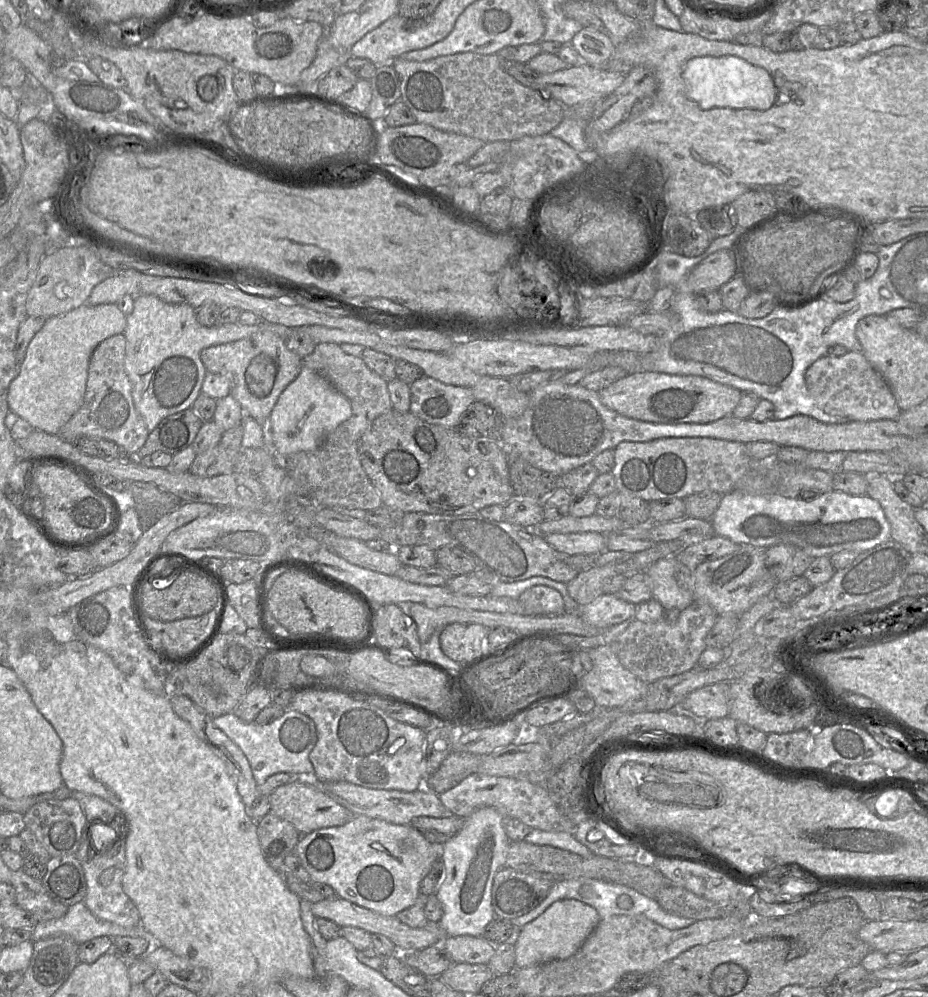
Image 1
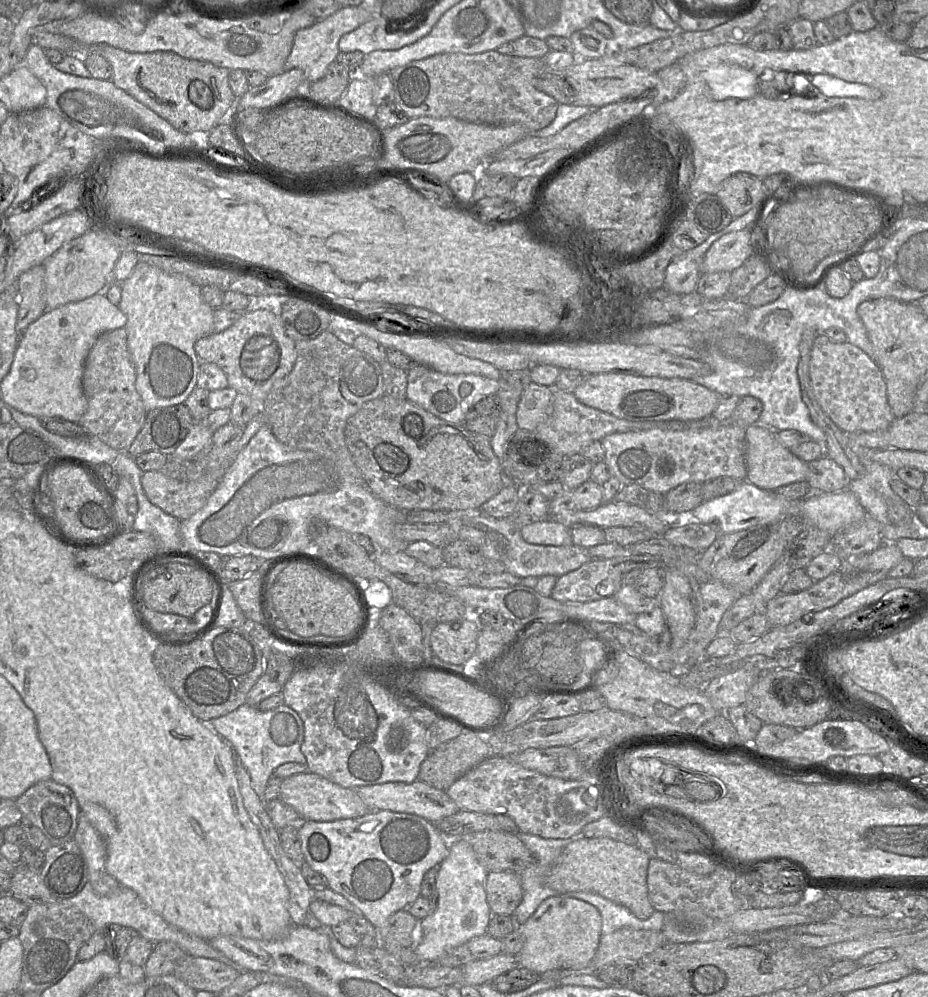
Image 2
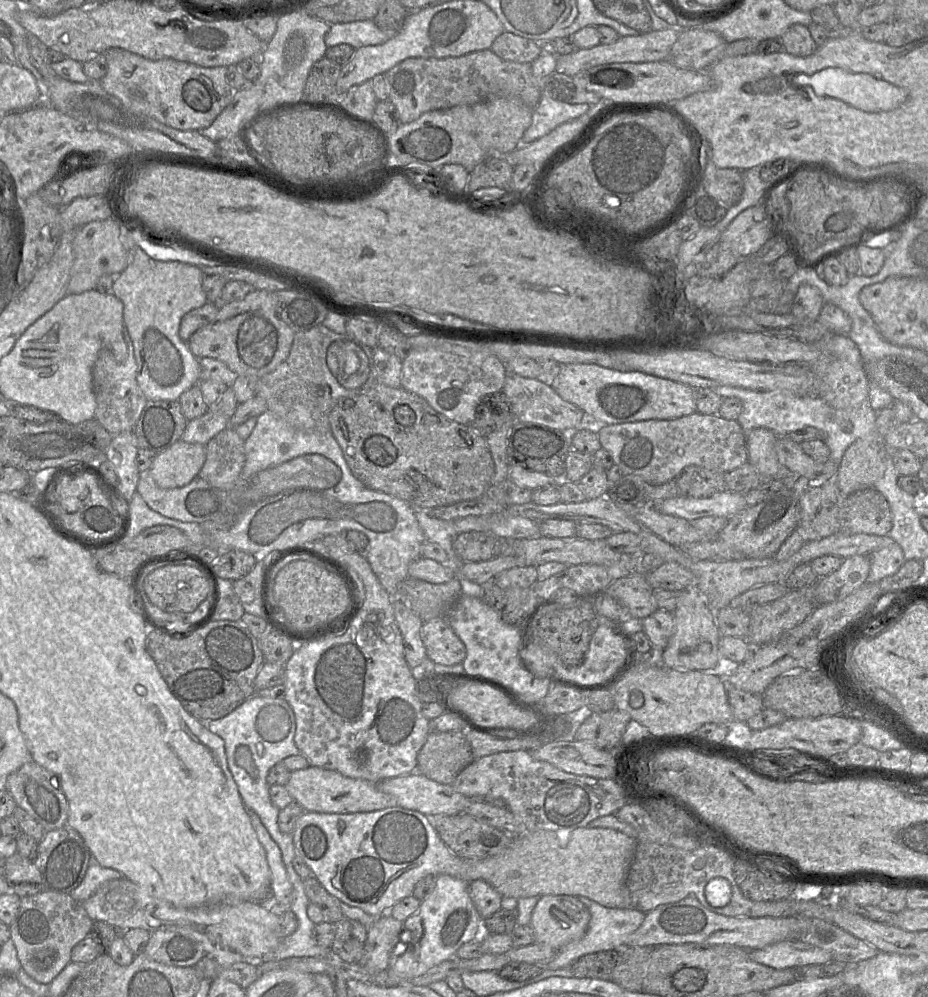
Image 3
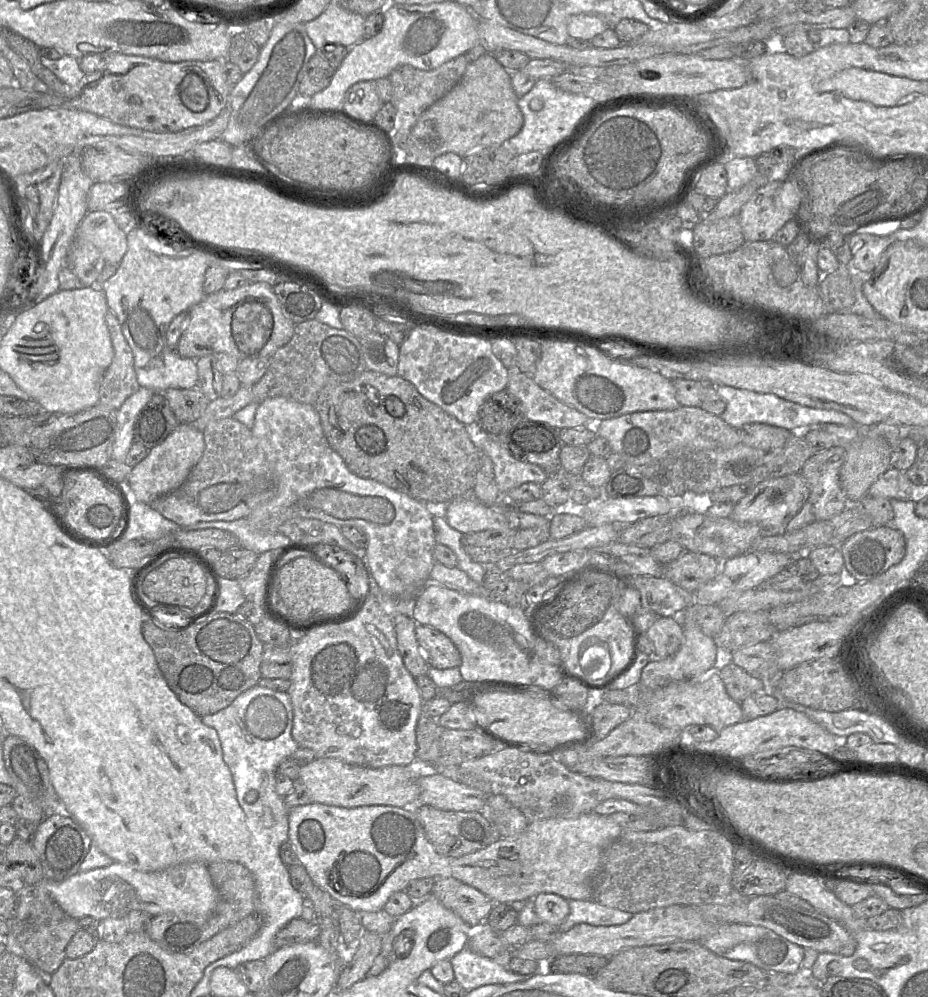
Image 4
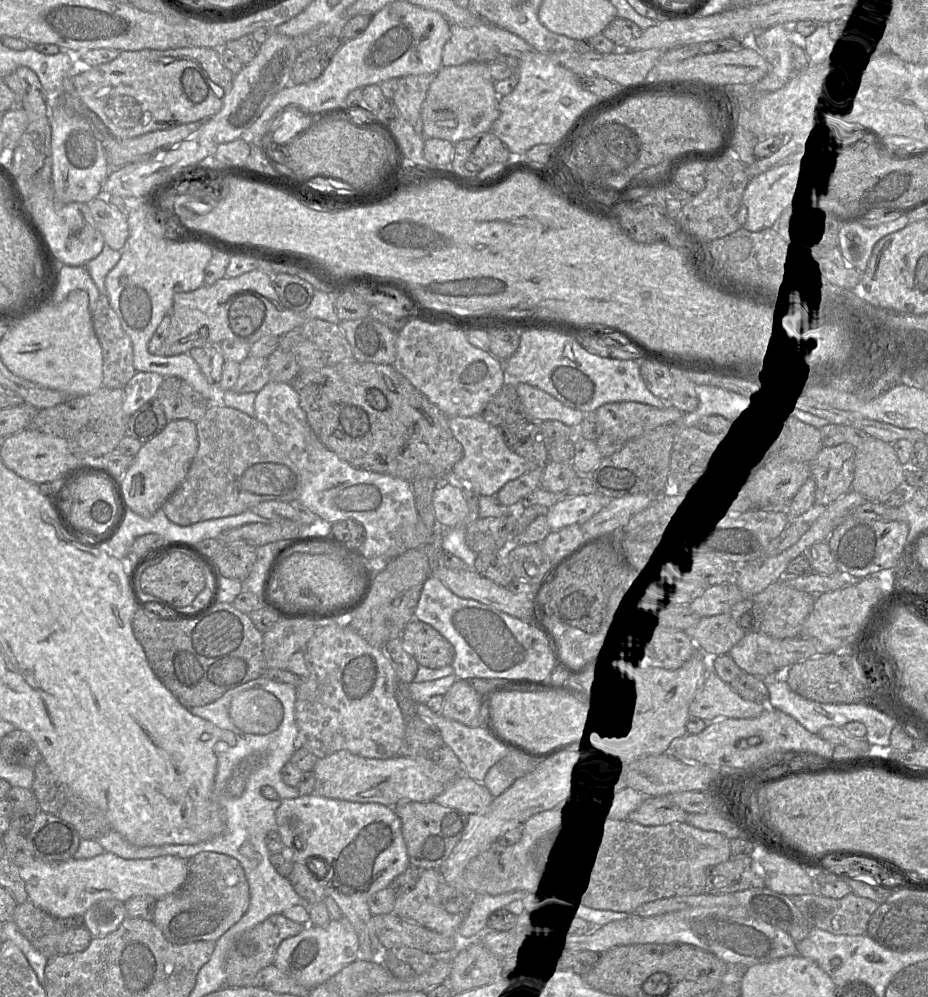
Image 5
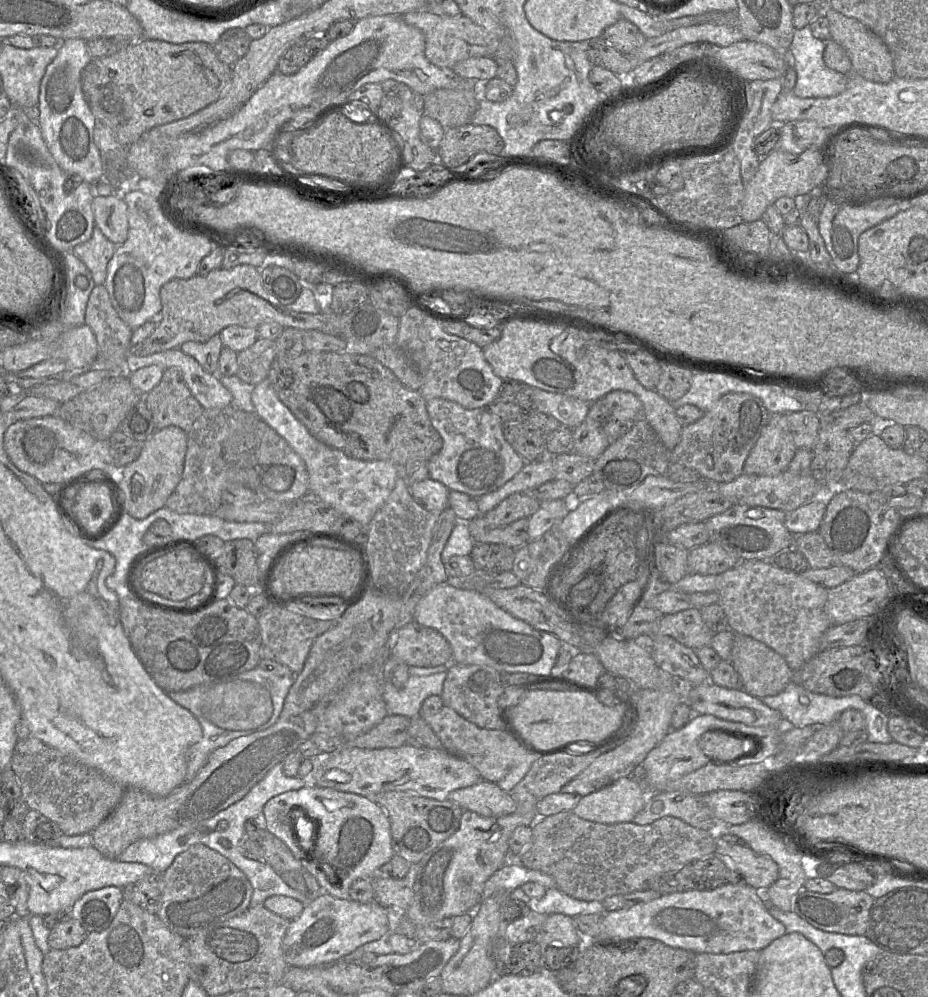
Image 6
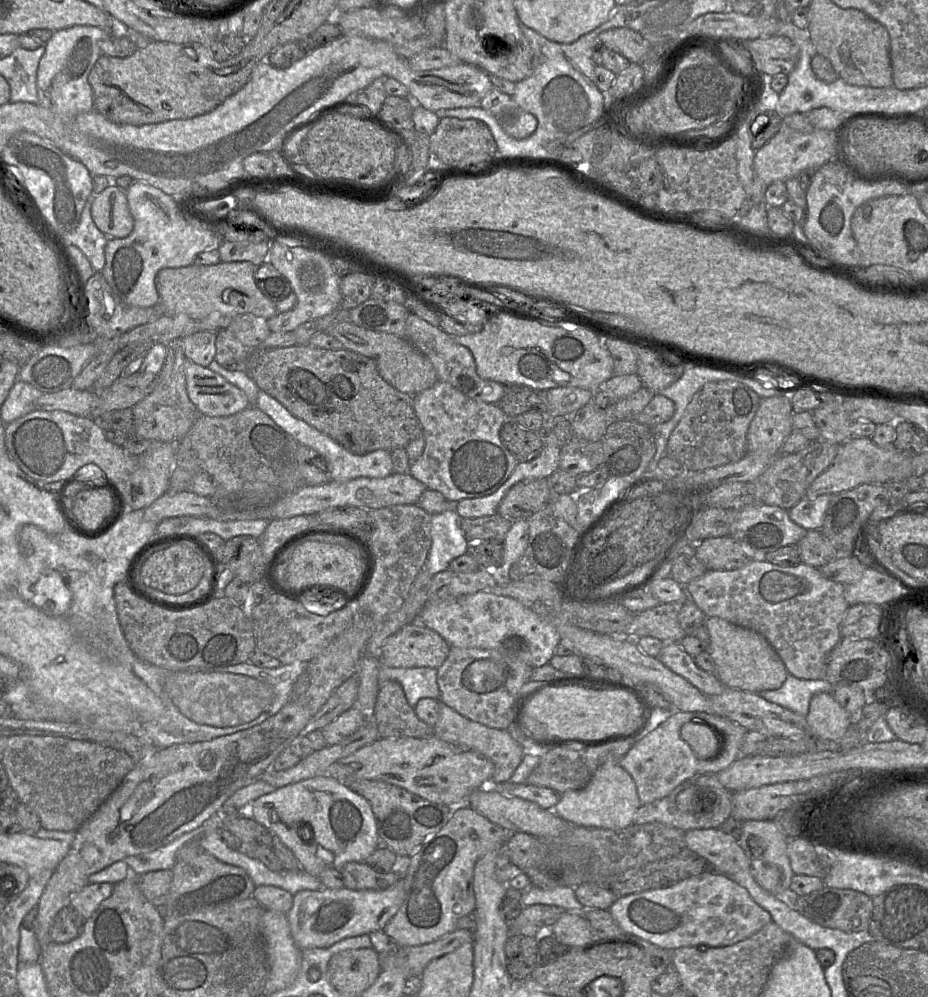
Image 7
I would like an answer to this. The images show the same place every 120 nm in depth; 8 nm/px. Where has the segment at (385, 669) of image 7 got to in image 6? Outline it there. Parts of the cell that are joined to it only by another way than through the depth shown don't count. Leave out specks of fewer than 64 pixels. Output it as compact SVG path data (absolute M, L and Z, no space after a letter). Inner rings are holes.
M439 672L427 676L410 675L406 686L397 689L386 682L386 693L393 715L408 718L420 716L423 701L430 696L441 696L446 673Z

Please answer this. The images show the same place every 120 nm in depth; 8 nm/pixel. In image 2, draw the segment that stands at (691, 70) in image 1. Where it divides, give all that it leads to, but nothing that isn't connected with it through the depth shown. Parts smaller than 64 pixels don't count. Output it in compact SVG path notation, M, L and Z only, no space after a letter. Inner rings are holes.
M720 64L703 70L709 96L715 100L730 97L748 99L757 94L757 75L738 65Z

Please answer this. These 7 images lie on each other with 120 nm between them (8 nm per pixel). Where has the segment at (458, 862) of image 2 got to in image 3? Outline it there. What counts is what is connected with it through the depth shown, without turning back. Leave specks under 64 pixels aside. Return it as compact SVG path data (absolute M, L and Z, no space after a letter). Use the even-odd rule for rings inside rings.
M449 875L437 877L430 896L421 901L417 912L403 921L401 940L392 951L389 966L397 976L405 981L420 976L443 961L455 957L460 946L481 936L483 919L470 898L468 887L468 882Z

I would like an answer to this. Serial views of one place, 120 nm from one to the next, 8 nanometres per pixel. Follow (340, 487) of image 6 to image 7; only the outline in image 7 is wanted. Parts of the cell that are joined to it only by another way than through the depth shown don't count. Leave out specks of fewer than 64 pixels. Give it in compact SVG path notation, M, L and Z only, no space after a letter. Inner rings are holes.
M262 390L258 392L256 407L266 413L299 444L309 446L316 450L327 463L331 477L330 481L345 482L359 477L385 478L393 473L391 451L378 449L363 455L353 454L329 436L310 426L302 419L292 415L279 401Z

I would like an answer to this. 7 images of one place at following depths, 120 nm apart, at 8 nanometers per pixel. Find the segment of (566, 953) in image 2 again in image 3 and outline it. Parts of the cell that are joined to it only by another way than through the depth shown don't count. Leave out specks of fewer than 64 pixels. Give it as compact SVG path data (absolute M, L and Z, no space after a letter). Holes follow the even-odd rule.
M542 896L529 924L535 934L534 943L559 951L584 936L590 917L587 907L574 896Z

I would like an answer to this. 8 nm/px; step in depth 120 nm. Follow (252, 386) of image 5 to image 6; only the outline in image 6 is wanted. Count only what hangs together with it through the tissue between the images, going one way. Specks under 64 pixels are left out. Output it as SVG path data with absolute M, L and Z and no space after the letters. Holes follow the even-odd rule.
M258 338L250 347L237 354L236 375L244 382L257 385L266 379L276 358L276 341Z

